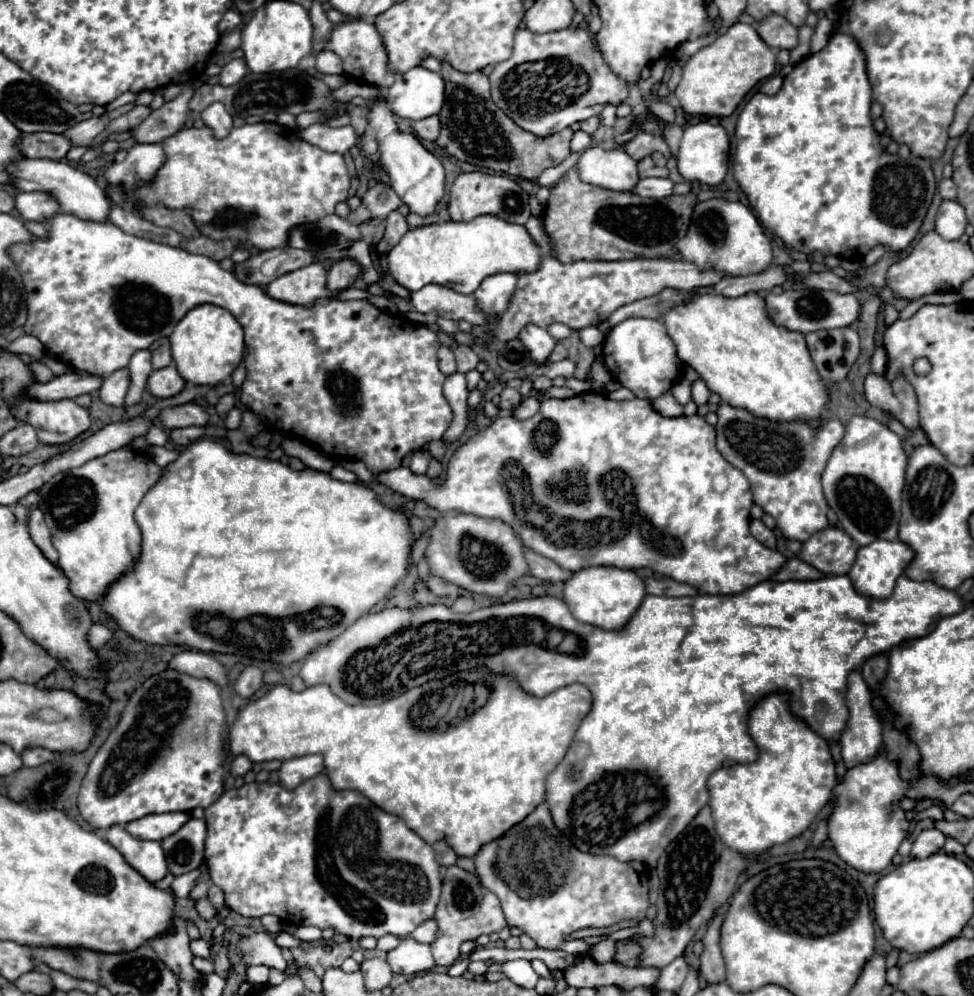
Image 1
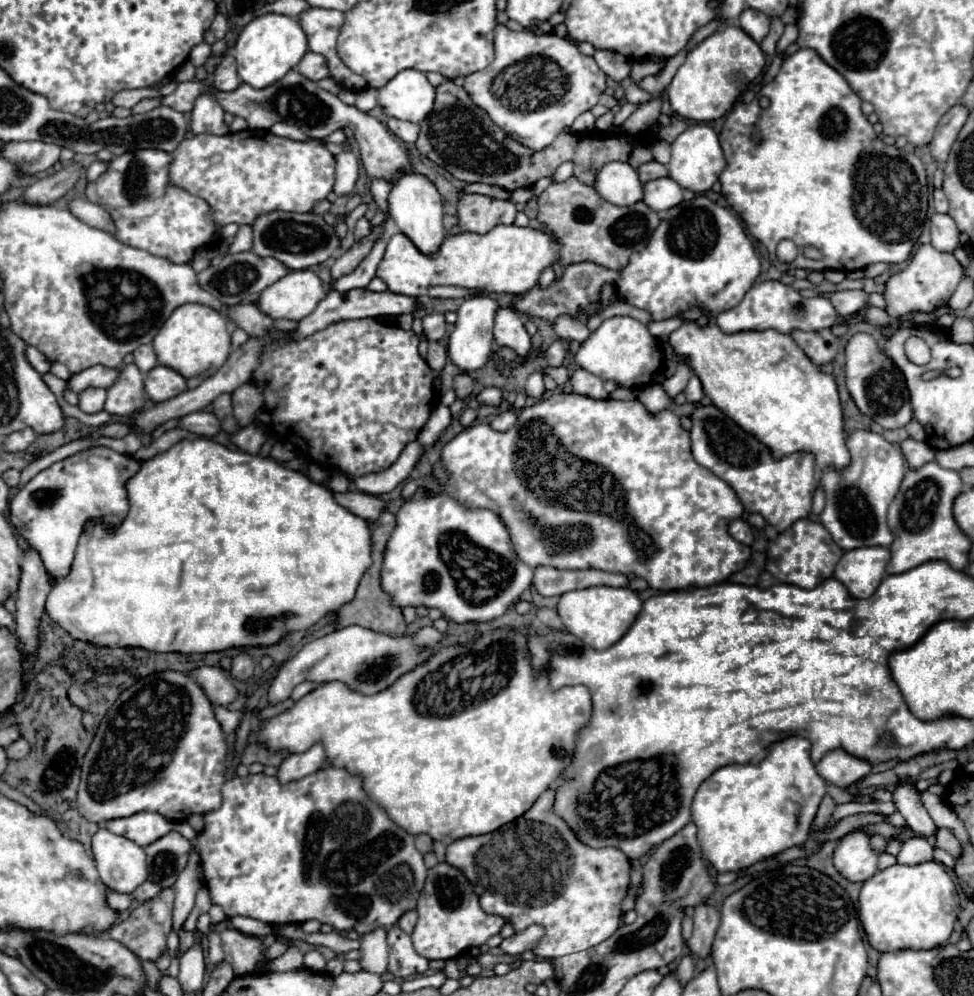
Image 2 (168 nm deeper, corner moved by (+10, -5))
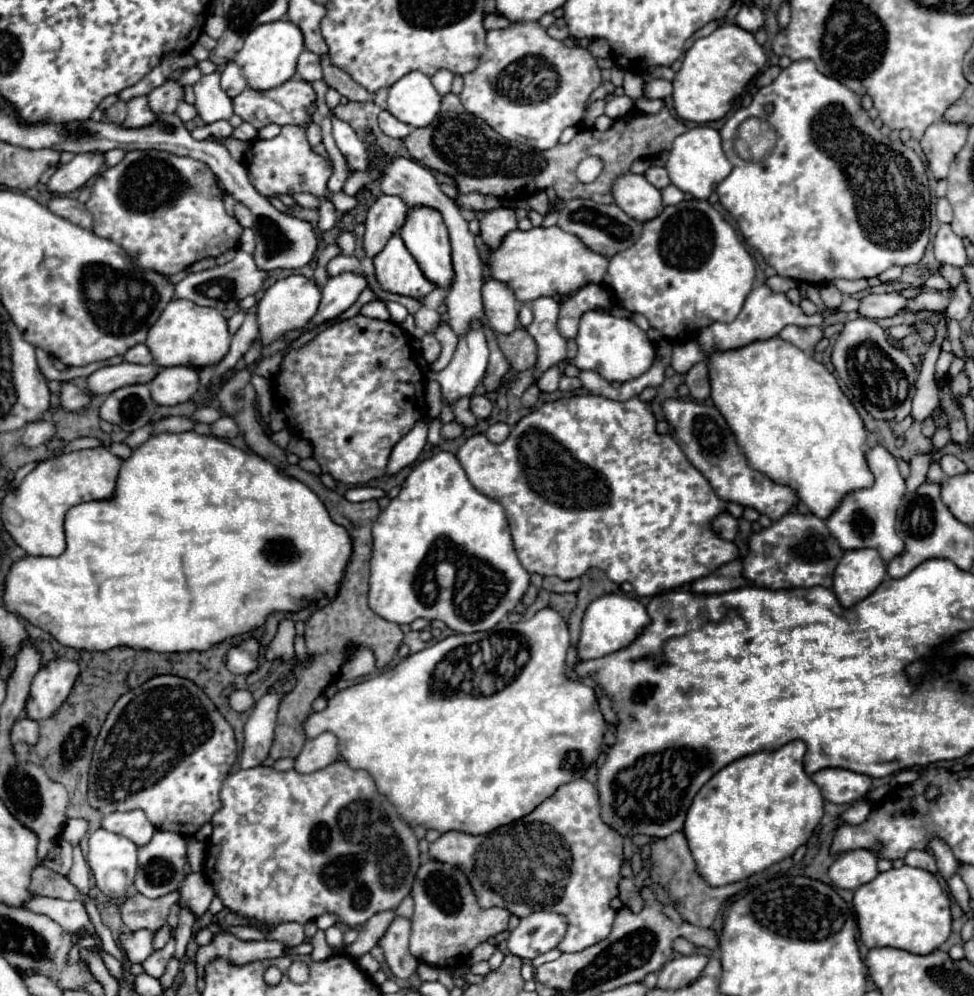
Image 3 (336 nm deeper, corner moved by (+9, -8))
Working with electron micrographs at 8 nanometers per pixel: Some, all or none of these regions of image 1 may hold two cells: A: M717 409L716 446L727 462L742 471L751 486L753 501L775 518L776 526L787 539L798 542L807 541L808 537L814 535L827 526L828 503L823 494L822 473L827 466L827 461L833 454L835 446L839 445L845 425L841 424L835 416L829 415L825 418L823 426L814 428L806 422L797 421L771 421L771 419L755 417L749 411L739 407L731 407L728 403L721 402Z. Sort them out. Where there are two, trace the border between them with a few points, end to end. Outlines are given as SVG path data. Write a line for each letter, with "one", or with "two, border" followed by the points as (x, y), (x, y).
A: one

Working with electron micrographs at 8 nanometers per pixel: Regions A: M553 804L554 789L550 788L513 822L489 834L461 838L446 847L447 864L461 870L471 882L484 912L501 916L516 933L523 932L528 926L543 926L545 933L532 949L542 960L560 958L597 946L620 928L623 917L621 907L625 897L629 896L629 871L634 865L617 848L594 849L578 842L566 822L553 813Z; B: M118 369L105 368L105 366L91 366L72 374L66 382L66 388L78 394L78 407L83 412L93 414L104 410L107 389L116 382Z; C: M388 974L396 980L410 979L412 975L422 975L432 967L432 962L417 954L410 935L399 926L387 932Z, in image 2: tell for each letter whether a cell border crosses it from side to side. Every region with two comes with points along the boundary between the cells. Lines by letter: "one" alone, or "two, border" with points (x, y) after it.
A: one
B: two, border (105, 389), (91, 386), (83, 389), (78, 394)
C: one

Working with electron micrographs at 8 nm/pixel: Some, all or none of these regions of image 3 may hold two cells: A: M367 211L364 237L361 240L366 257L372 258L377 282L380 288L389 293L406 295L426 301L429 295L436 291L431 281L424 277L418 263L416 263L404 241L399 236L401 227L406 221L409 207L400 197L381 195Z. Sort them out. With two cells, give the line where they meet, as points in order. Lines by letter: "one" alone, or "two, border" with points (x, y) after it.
A: two, border (398, 234), (394, 234), (372, 258)

